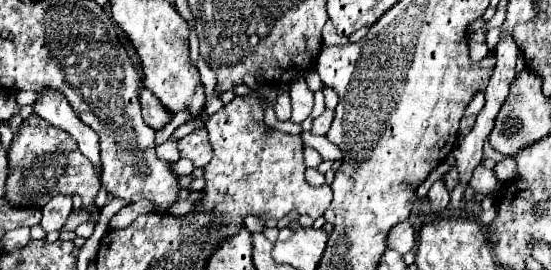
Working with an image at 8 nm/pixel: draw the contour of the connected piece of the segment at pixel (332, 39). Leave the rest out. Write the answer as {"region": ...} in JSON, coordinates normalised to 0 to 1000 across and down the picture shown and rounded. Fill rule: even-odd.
{"region":[[[592,85],[588,107],[584,107],[584,152],[588,152],[588,167],[628,167],[632,159],[632,137],[610,130],[606,93],[603,85]]]}

